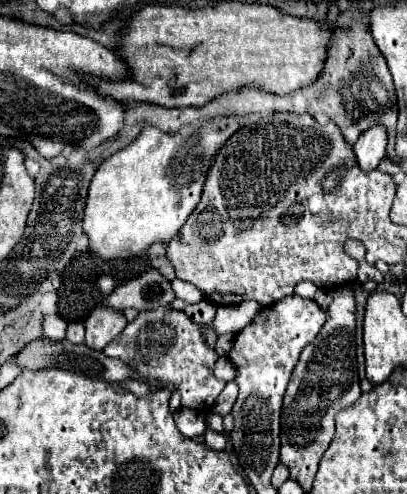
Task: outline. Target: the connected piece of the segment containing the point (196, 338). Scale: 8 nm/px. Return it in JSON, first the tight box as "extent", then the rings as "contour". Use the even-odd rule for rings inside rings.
{"extent":[103,306,225,412],"contour":[[[169,306],[139,312],[137,318],[105,346],[103,354],[133,366],[135,372],[141,374],[141,382],[157,380],[161,384],[173,384],[181,394],[181,406],[195,412],[209,412],[225,386],[225,382],[213,376],[217,352],[207,348],[199,326],[191,322],[185,312],[171,310]]]}

